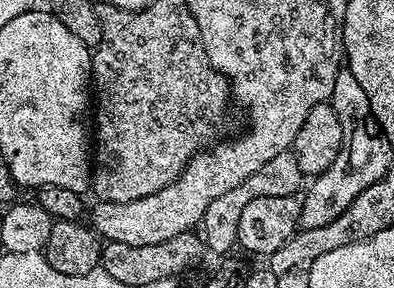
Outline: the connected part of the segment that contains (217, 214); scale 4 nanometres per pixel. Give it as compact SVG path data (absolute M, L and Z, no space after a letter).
M286 152L275 156L272 160L267 160L267 164L263 164L263 168L259 168L259 172L247 176L247 180L243 180L243 184L239 184L239 188L231 188L231 192L226 192L223 196L218 196L216 200L211 200L211 204L207 204L207 212L203 212L199 227L206 251L210 255L225 256L232 251L229 249L237 246L239 215L242 214L243 208L247 208L247 204L251 204L251 200L259 200L259 196L300 195L302 190L303 175L299 168L299 160L295 160L292 152Z

